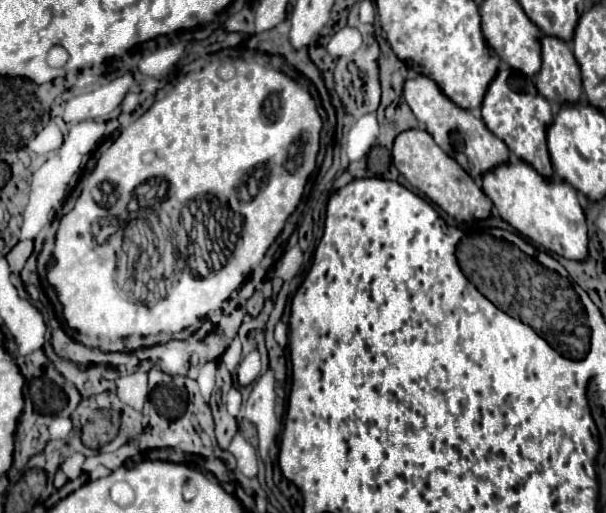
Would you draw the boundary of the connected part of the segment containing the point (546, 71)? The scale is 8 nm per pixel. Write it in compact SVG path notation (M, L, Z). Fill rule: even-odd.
M545 35L541 39L541 71L537 73L539 93L555 101L575 103L581 97L581 71L567 41Z

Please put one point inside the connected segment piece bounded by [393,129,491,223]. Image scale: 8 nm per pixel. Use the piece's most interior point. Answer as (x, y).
(421, 162)

